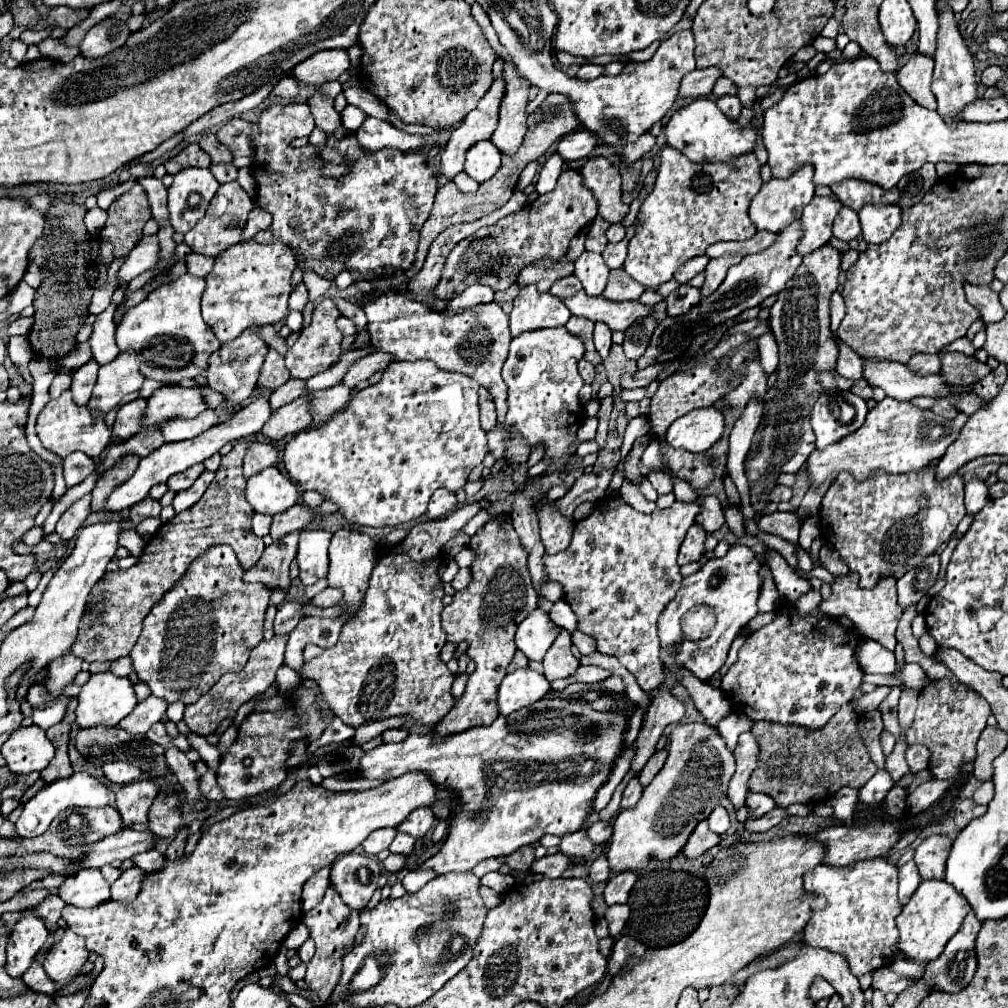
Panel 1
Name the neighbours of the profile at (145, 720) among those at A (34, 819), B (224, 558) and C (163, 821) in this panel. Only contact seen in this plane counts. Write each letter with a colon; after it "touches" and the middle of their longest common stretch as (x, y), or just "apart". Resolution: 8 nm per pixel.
A: apart
B: touches (161, 697)
C: apart

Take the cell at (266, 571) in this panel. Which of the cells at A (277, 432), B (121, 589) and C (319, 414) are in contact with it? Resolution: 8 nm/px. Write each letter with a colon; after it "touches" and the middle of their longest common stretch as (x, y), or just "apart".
A: apart
B: touches (257, 560)
C: apart

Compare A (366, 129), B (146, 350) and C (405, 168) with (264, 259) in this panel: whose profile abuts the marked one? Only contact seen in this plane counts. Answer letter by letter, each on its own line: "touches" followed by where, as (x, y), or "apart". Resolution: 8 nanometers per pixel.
A: apart
B: touches (201, 313)
C: touches (273, 242)

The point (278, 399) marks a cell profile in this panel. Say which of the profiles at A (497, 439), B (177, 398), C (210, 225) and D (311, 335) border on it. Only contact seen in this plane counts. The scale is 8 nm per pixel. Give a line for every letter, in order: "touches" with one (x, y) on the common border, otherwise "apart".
A: apart
B: apart
C: apart
D: touches (298, 378)

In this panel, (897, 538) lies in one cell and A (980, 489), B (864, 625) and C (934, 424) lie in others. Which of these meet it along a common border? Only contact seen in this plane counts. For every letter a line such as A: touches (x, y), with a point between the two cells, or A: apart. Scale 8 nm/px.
A: touches (964, 499)
B: touches (876, 581)
C: touches (882, 470)

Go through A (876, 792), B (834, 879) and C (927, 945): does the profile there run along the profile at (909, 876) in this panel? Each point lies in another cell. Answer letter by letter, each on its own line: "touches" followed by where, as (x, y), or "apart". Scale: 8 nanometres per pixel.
A: apart
B: touches (896, 888)
C: touches (912, 893)

